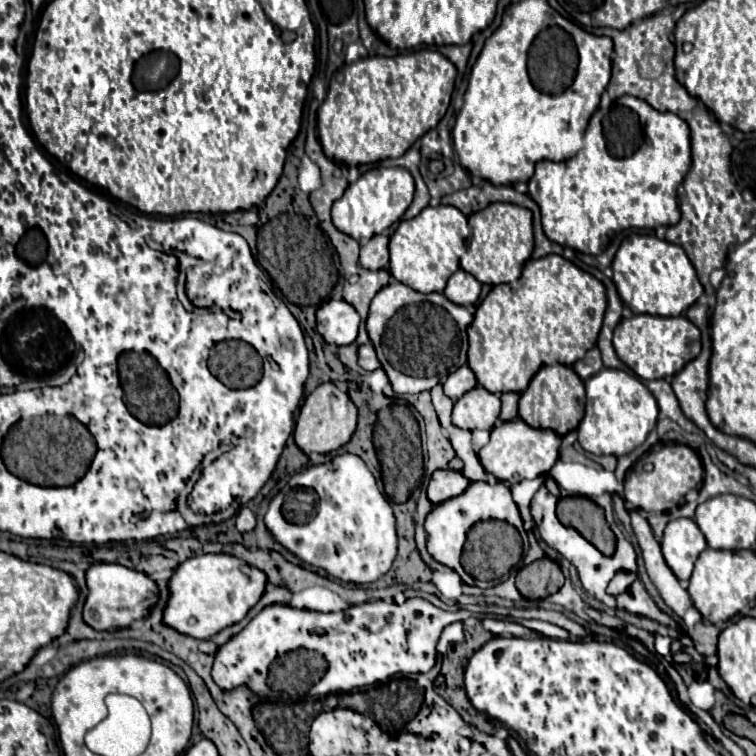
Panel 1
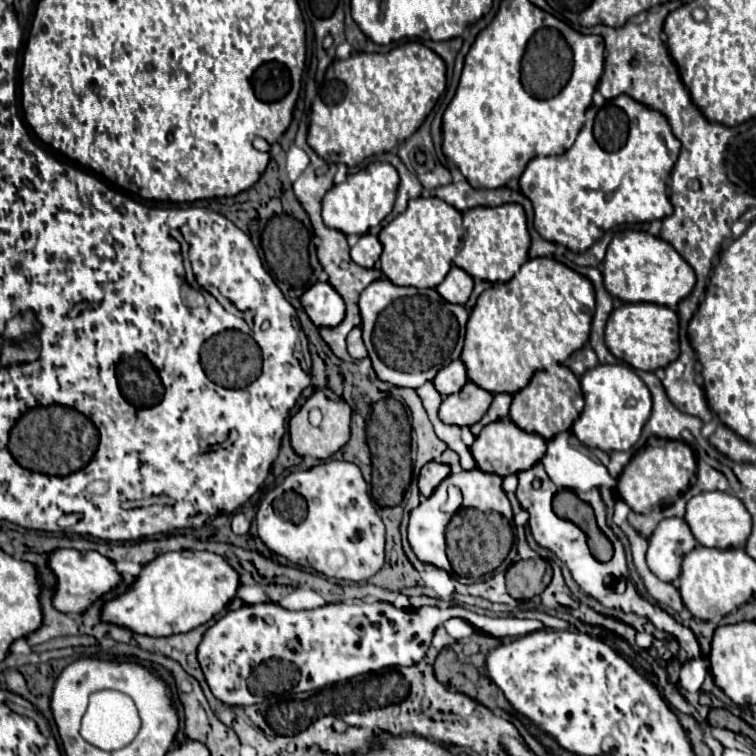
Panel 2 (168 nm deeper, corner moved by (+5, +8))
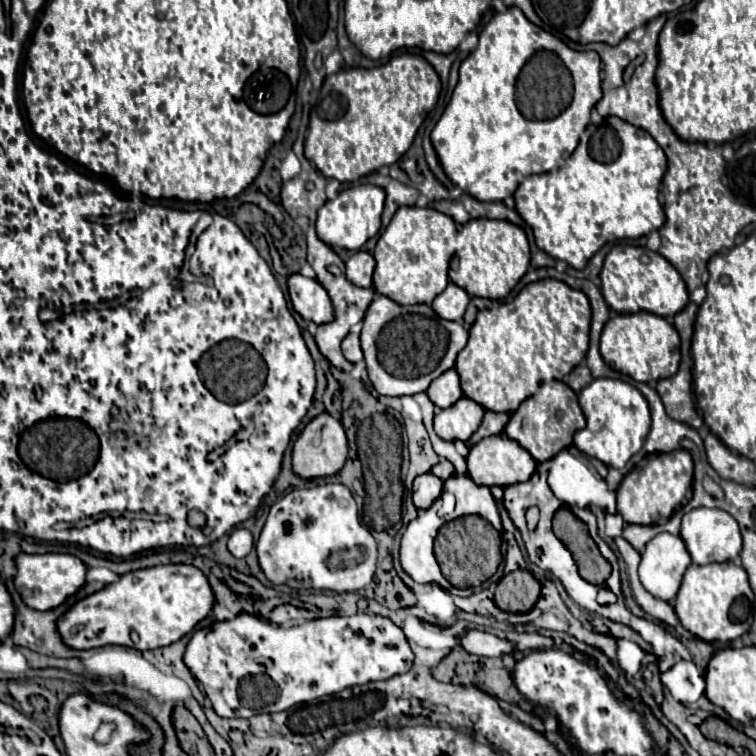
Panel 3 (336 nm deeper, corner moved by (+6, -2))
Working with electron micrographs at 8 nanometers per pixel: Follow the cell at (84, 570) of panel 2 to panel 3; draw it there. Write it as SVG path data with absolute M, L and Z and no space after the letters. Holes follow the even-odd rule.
M18 553L16 559L16 575L14 575L14 585L16 591L20 593L22 601L38 611L48 611L66 601L66 597L74 595L86 581L86 565L66 553L44 553L44 555L28 555L28 553Z

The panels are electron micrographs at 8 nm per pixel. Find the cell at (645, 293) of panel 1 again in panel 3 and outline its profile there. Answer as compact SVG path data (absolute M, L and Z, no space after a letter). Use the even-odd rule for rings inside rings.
M634 245L612 247L604 259L600 279L604 301L616 313L648 311L664 319L672 319L688 303L688 289L678 271L666 259L662 259L660 253L650 251L646 247L634 247Z

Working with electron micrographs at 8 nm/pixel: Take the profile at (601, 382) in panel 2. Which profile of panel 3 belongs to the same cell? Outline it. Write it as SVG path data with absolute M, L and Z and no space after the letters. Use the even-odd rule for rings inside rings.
M594 379L578 395L586 427L574 435L574 445L588 457L602 461L606 467L622 469L638 453L650 431L650 409L644 395L622 379Z

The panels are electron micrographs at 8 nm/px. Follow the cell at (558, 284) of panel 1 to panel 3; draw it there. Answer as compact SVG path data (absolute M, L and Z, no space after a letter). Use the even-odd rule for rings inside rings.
M556 279L530 283L514 297L514 301L500 303L492 311L480 311L470 327L468 345L456 359L456 373L460 375L464 395L488 411L514 413L518 405L532 395L532 385L536 389L536 383L540 381L562 379L586 357L590 317L592 313L586 295Z

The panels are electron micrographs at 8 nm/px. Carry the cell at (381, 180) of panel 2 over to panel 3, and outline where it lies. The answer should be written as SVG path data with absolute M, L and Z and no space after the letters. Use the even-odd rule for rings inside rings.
M354 185L338 193L336 199L326 201L318 209L318 215L316 215L318 239L322 239L330 247L344 247L348 251L358 251L370 237L374 237L380 231L382 207L384 207L382 189L374 185Z

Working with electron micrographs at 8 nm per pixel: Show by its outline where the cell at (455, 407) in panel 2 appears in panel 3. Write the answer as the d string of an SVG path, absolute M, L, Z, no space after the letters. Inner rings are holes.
M468 397L458 399L452 407L438 409L434 417L434 431L444 441L466 441L482 423L484 409Z

